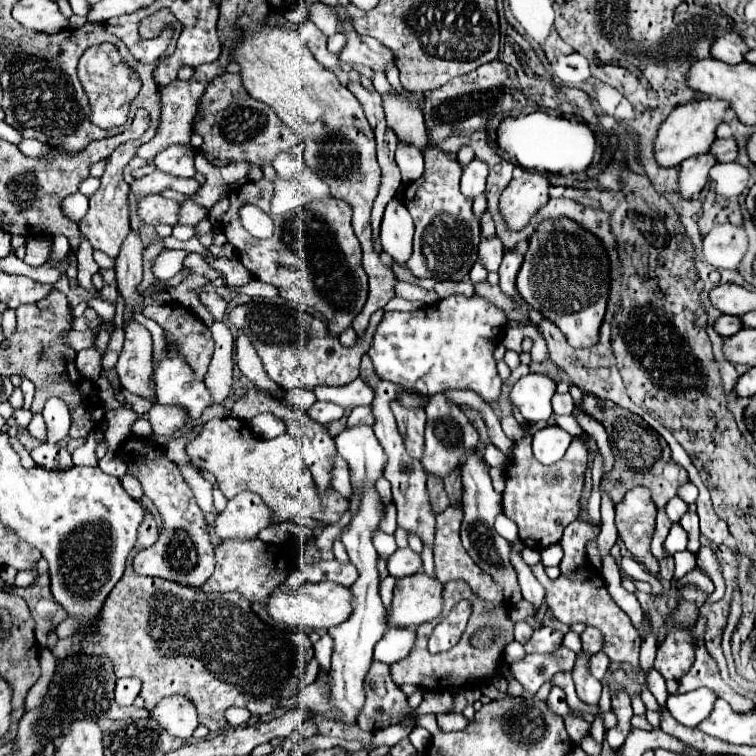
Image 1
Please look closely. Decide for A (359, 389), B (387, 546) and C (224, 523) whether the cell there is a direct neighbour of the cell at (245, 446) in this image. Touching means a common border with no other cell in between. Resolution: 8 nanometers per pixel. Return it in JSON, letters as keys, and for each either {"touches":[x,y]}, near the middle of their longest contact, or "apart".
{"A":"apart","B":"apart","C":{"touches":[261,498]}}

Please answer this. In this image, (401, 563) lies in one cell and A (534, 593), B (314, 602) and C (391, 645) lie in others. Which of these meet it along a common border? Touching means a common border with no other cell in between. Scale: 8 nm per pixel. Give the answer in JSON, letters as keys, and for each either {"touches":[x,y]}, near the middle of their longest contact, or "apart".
{"A":"apart","B":"apart","C":"apart"}

